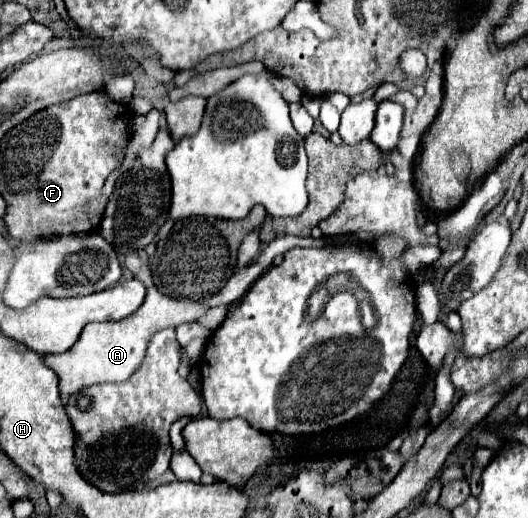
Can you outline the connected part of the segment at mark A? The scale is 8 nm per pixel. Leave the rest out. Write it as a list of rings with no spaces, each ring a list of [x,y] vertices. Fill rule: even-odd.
[[[153,285],[147,289],[145,303],[123,321],[109,323],[89,323],[79,335],[73,349],[59,355],[45,355],[43,361],[53,369],[59,377],[59,393],[63,397],[73,395],[75,391],[97,385],[97,383],[117,383],[129,379],[135,369],[143,363],[147,345],[151,337],[167,327],[179,327],[181,323],[193,323],[207,313],[207,305],[203,301],[179,301],[161,295]]]

